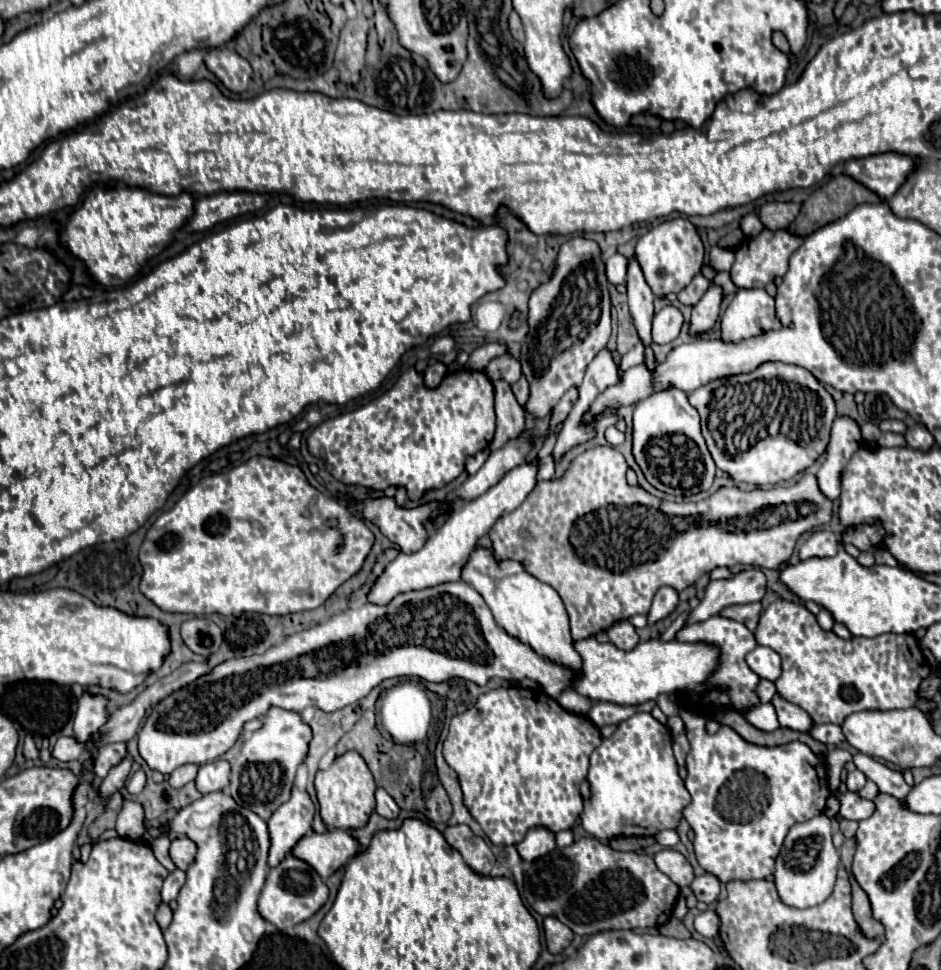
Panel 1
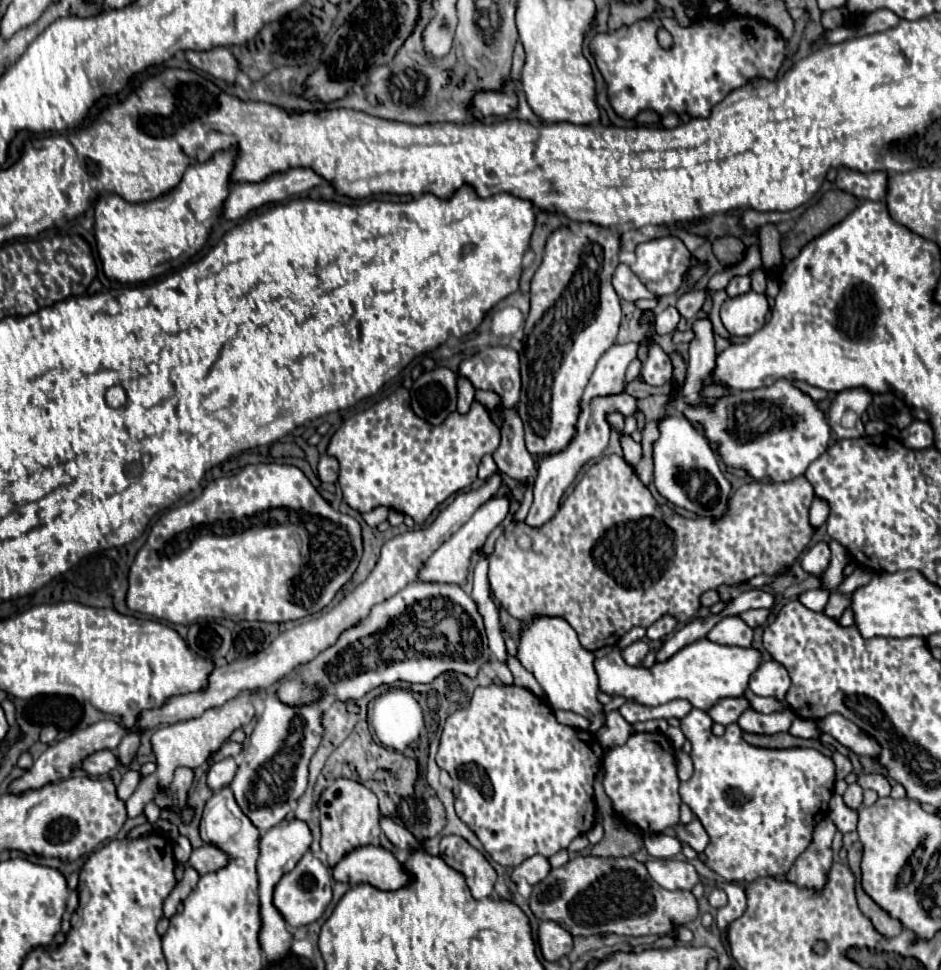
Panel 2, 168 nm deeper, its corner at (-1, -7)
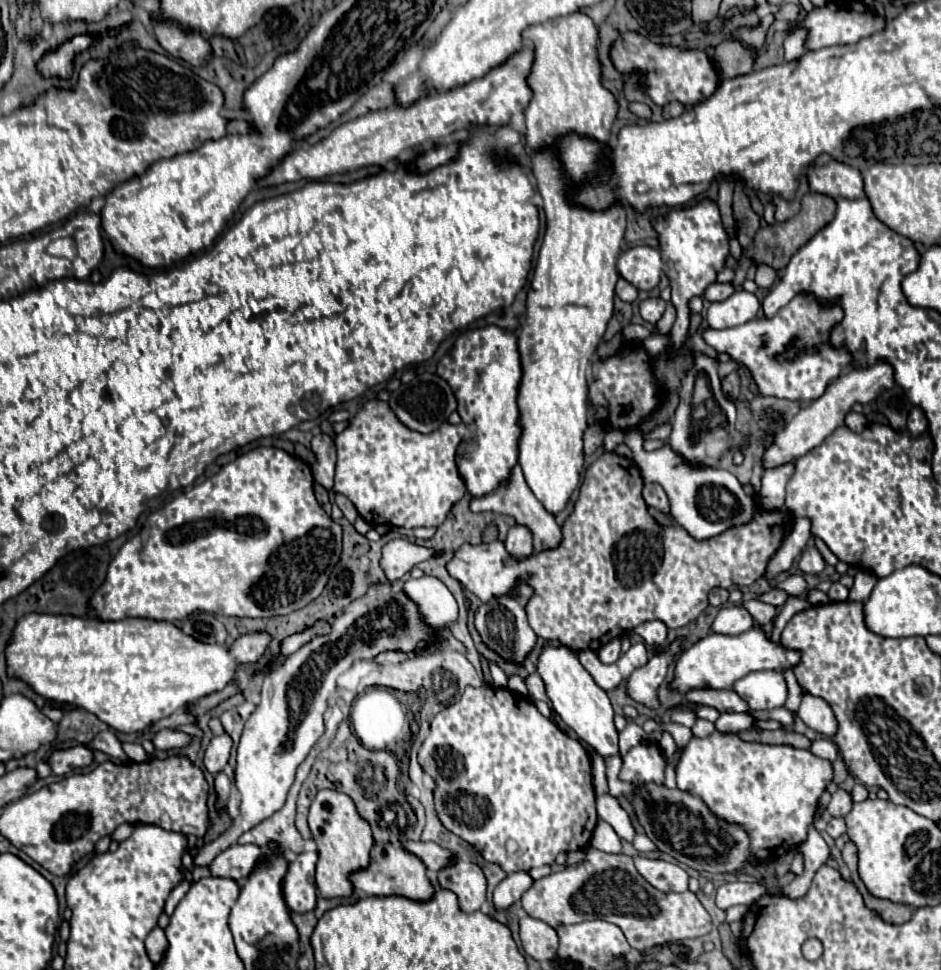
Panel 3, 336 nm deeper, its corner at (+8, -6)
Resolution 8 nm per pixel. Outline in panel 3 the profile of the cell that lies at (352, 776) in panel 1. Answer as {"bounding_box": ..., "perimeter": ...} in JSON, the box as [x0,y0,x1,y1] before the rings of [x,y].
{"bounding_box":[309,790,373,898],"perimeter":[[[319,790],[311,810],[309,810],[309,828],[317,842],[319,862],[317,862],[317,890],[325,898],[335,896],[349,896],[351,894],[351,882],[349,874],[359,868],[369,866],[369,852],[373,848],[373,836],[367,820],[359,814],[355,802],[347,798],[347,794],[337,790]]]}

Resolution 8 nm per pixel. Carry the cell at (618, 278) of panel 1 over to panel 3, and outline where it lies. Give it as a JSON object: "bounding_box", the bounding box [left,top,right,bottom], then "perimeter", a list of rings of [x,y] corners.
{"bounding_box":[615,278,637,302],"perimeter":[[[623,278],[617,280],[615,294],[617,294],[623,302],[633,302],[633,300],[637,300],[637,288],[631,286],[631,284],[629,284],[627,280],[623,280]]]}

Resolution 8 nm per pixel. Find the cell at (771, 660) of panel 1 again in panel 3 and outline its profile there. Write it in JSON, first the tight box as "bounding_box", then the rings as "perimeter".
{"bounding_box":[733,670,787,710],"perimeter":[[[761,670],[743,676],[733,684],[733,690],[753,708],[753,710],[773,710],[785,704],[787,684],[781,672]]]}

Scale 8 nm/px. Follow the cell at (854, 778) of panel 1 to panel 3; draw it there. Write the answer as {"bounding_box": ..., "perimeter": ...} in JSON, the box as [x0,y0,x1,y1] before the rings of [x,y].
{"bounding_box":[827,790,853,818],"perimeter":[[[837,790],[827,806],[827,812],[831,816],[837,816],[837,818],[843,818],[845,814],[851,812],[851,806],[853,806],[853,800],[851,800],[851,794],[847,790]]]}

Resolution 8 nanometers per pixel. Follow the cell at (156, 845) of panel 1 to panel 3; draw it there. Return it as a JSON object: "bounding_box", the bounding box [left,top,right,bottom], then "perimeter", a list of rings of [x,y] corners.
{"bounding_box":[164,880,190,917],"perimeter":[[[183,880],[171,891],[164,907],[164,911],[169,917],[173,914],[177,904],[185,896],[189,888],[190,883],[186,880]]]}

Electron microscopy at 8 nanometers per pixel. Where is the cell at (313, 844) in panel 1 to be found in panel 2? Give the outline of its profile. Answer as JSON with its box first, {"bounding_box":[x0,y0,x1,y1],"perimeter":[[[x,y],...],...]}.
{"bounding_box":[332,847,410,891],"perimeter":[[[358,847],[348,853],[334,869],[332,875],[336,881],[360,885],[370,883],[382,891],[396,891],[410,883],[410,873],[394,857],[392,851],[384,847]]]}

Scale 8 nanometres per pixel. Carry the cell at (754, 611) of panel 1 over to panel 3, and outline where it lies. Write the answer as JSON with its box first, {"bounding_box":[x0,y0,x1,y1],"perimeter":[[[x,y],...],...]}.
{"bounding_box":[741,600,775,624],"perimeter":[[[749,600],[749,602],[743,602],[741,604],[753,618],[755,624],[769,624],[775,616],[775,606],[771,604],[763,604],[759,600]]]}

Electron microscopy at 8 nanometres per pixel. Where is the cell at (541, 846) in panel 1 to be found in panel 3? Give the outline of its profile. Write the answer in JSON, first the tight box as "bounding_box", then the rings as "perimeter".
{"bounding_box":[493,870,533,908],"perimeter":[[[519,870],[519,872],[513,872],[513,874],[507,874],[507,878],[503,878],[495,892],[493,892],[493,902],[497,908],[509,908],[511,904],[515,904],[525,890],[529,890],[533,886],[533,878],[525,872],[525,870]]]}

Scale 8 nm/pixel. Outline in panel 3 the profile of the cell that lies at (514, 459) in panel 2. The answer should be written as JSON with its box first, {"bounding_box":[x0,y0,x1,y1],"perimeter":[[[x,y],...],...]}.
{"bounding_box":[471,464,561,550],"perimeter":[[[515,464],[511,468],[511,474],[507,478],[507,482],[503,486],[499,486],[497,490],[493,490],[491,494],[487,494],[485,498],[479,498],[471,504],[471,510],[473,512],[483,512],[483,510],[491,510],[491,512],[503,512],[503,514],[509,514],[513,516],[519,524],[525,524],[531,532],[533,532],[533,544],[535,544],[535,550],[547,550],[547,548],[553,548],[559,544],[561,540],[561,528],[559,524],[553,520],[551,514],[547,514],[547,510],[543,510],[543,504],[535,498],[535,494],[531,494],[531,488],[527,486],[525,478],[523,478],[523,470],[519,464]]]}

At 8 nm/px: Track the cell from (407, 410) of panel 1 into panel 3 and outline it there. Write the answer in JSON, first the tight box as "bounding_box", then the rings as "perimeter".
{"bounding_box":[335,400,467,528],"perimeter":[[[369,400],[347,424],[347,428],[335,436],[337,448],[337,474],[335,474],[335,492],[347,496],[359,516],[363,516],[371,526],[391,524],[403,528],[431,528],[443,524],[451,506],[463,498],[467,488],[463,486],[463,478],[459,468],[455,466],[455,454],[465,436],[465,424],[449,424],[443,422],[431,434],[421,434],[411,430],[395,418],[395,412],[383,400]]]}

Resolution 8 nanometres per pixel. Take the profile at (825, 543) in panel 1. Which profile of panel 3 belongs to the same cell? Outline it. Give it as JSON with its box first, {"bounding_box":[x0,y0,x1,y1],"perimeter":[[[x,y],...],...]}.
{"bounding_box":[799,546,825,574],"perimeter":[[[815,546],[805,548],[803,554],[801,554],[801,560],[799,560],[799,568],[807,574],[819,574],[825,568],[825,560],[823,560],[823,556],[819,554],[819,550]]]}

